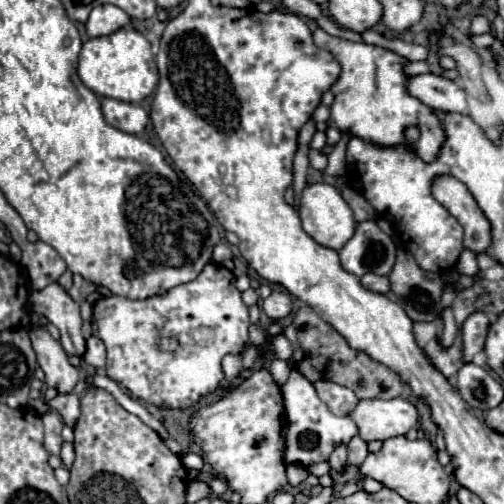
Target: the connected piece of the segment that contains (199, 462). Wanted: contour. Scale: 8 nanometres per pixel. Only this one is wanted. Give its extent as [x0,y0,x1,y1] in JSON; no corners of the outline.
[181,453,204,470]

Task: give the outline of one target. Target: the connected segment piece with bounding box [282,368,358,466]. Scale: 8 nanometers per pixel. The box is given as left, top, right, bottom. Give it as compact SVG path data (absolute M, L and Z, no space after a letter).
M292 368L288 382L282 386L282 396L288 420L286 454L284 454L284 460L288 464L310 466L316 462L326 462L336 446L348 444L350 438L358 434L356 424L348 416L336 416L328 410L328 406L318 398L314 386L300 374L300 370Z

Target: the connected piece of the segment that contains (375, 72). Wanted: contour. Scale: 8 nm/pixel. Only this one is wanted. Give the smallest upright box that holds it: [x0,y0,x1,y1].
[314,28,442,162]

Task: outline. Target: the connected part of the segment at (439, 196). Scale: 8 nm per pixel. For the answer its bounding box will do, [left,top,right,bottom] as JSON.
[432,176,490,254]

